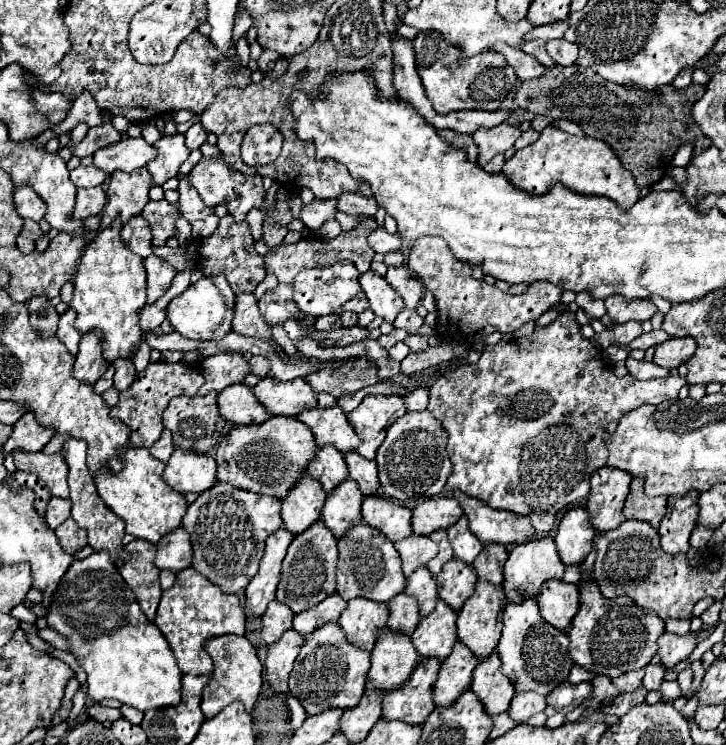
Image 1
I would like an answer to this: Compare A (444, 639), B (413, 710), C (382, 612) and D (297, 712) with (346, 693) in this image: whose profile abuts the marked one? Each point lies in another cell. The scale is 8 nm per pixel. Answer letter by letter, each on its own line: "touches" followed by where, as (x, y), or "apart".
A: apart
B: apart
C: touches (350, 641)
D: touches (300, 702)

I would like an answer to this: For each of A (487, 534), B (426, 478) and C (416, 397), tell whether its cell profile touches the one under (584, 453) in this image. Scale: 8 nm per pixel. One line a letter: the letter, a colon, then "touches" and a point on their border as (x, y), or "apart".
A: touches (487, 503)
B: touches (446, 443)
C: touches (427, 397)

